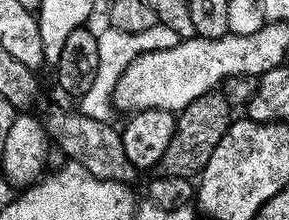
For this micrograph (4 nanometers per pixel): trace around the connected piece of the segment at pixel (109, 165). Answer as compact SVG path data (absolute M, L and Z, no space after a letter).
M53 109L49 114L44 114L45 129L49 133L49 140L54 146L57 145L66 154L68 160L79 163L91 171L99 181L120 181L122 183L133 183L139 177L139 171L127 159L123 147L120 128L109 121L91 119L86 113L69 109Z

